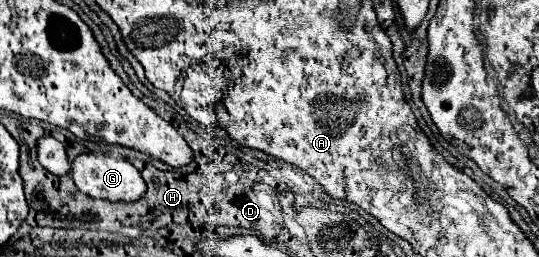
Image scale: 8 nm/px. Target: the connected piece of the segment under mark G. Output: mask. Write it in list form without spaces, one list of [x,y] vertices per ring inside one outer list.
[[[84,152],[78,154],[72,162],[72,178],[80,192],[102,198],[102,200],[138,200],[146,192],[146,184],[140,176],[140,172],[126,160],[126,158],[114,158],[104,152]]]

